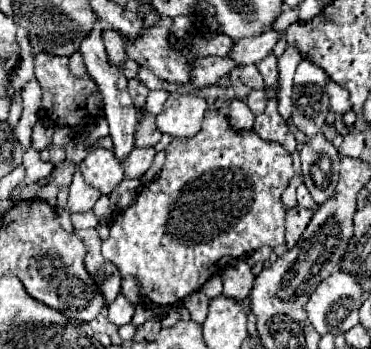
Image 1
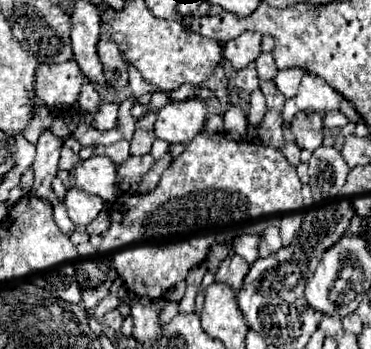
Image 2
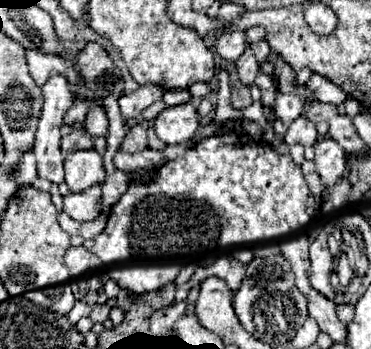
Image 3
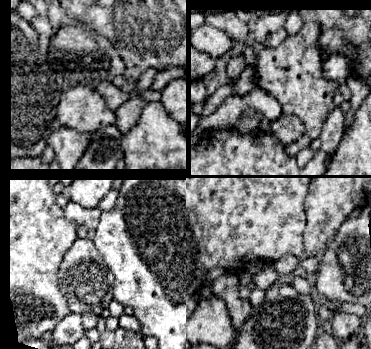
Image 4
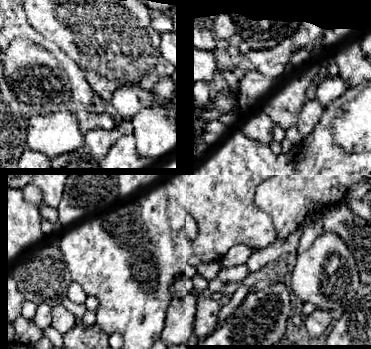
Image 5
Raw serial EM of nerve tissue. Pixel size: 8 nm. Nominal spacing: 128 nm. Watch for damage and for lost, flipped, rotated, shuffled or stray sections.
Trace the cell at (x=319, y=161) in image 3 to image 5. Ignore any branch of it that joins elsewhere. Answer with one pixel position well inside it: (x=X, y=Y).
(x=309, y=115)

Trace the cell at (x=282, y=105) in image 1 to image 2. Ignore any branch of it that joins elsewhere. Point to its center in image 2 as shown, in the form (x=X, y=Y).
(x=288, y=82)

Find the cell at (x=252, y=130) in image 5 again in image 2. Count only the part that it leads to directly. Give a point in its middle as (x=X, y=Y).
(x=306, y=129)

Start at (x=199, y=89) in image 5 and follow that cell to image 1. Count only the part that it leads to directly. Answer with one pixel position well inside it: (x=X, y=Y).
(x=183, y=115)

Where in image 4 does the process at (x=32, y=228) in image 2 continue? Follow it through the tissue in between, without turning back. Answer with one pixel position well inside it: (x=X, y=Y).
(x=18, y=299)

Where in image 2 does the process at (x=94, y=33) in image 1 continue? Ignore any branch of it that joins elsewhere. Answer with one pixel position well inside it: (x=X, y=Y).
(x=86, y=29)

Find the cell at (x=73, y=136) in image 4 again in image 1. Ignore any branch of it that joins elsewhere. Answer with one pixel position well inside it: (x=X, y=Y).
(x=101, y=169)

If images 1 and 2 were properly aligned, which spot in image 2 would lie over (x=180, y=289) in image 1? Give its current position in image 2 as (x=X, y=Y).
(x=176, y=275)

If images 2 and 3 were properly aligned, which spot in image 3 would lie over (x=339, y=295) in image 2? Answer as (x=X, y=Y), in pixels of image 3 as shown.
(x=337, y=290)

